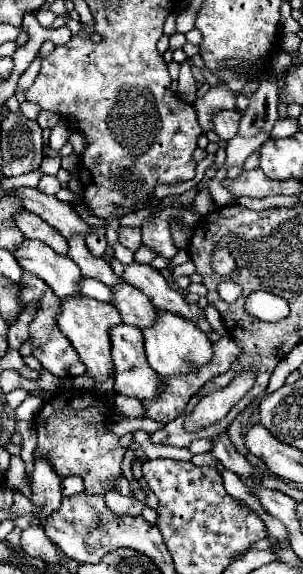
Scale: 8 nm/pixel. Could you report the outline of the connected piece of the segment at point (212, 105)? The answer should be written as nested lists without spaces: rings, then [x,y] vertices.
[[[220,82],[218,86],[210,88],[202,100],[196,100],[194,108],[200,128],[204,132],[212,132],[212,116],[220,110],[234,110],[234,98],[236,96],[228,90],[228,86]]]

